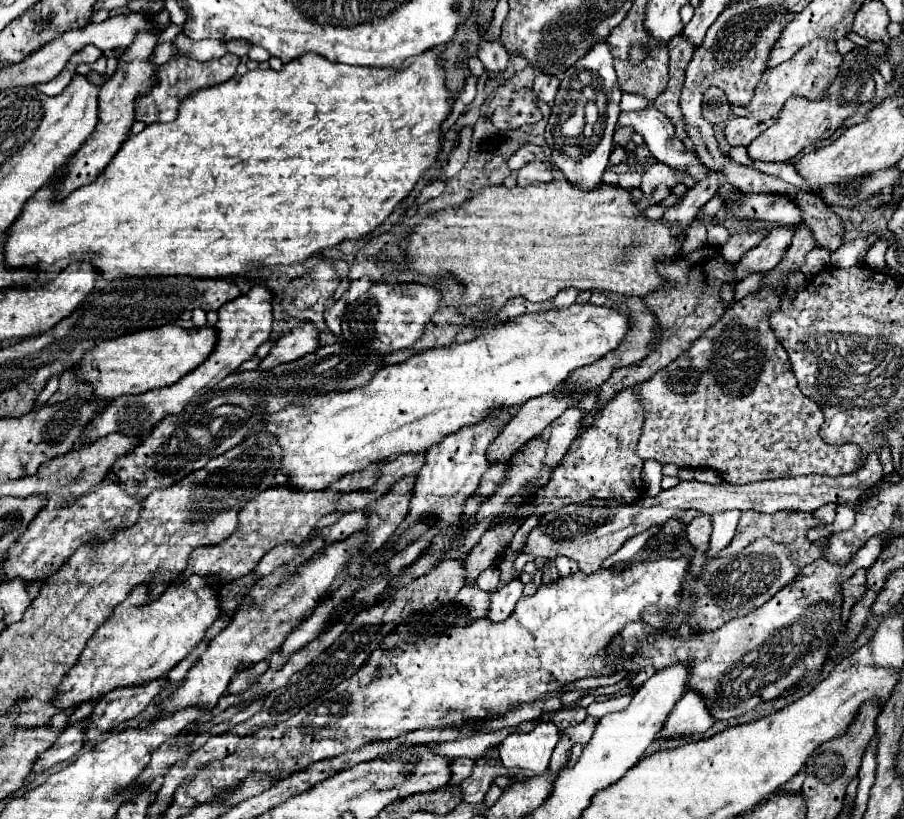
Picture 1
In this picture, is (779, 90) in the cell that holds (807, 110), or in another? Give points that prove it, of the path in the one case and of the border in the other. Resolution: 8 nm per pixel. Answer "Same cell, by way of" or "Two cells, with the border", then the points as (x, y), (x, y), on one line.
Two cells, with the border (776, 122), (778, 121), (780, 111), (783, 110), (788, 99), (799, 97), (814, 100), (821, 97), (826, 90)

